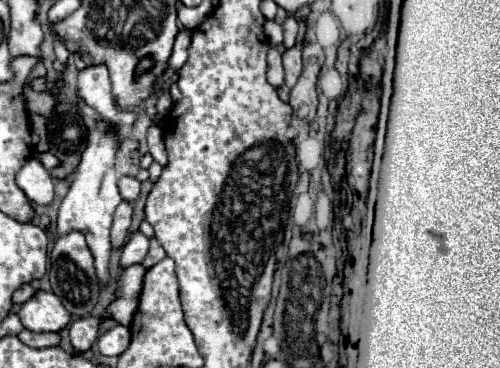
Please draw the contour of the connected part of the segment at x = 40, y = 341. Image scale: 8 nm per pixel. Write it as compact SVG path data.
M23 330L17 338L19 338L23 344L31 346L31 348L49 348L49 346L57 346L57 344L59 344L59 334L55 334L55 332L35 334L35 332L31 332L31 330Z

